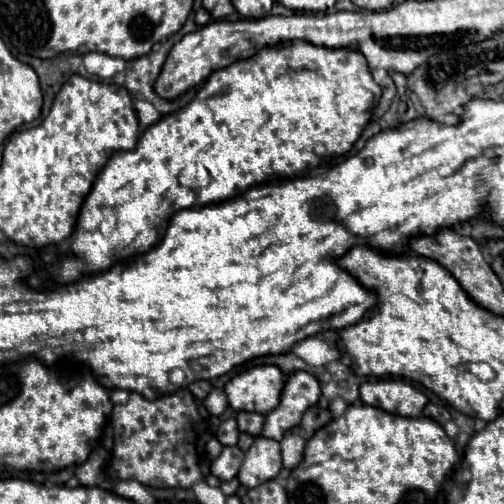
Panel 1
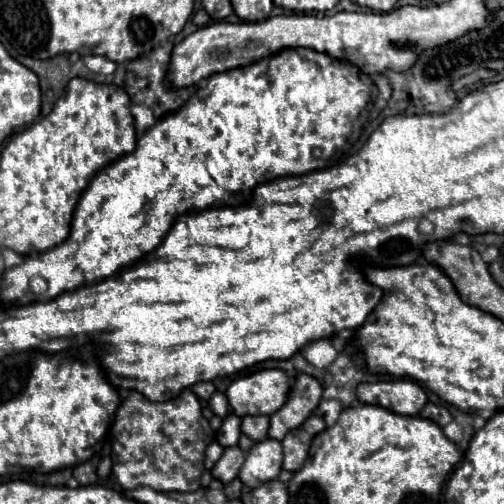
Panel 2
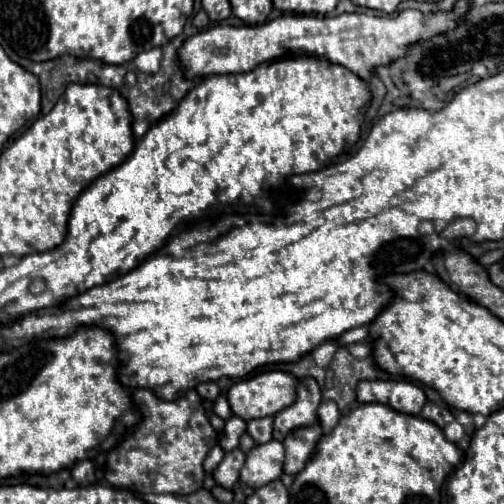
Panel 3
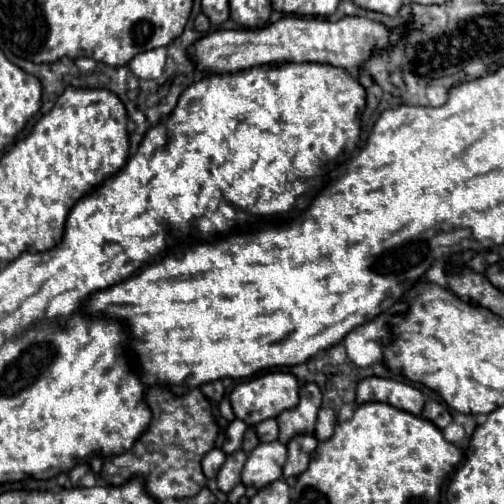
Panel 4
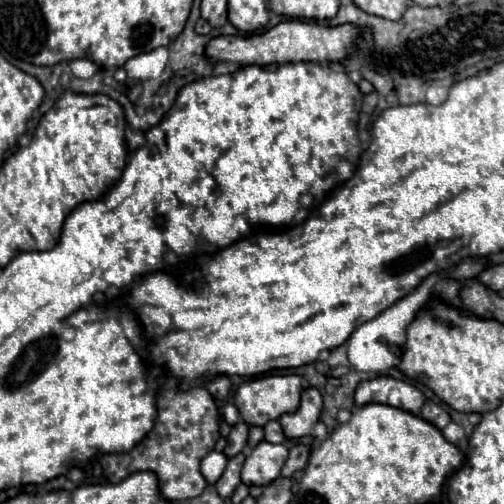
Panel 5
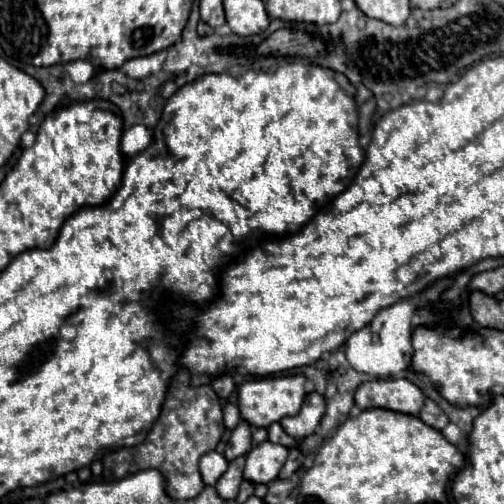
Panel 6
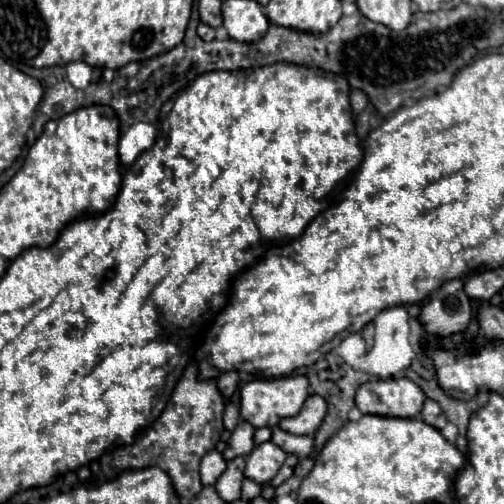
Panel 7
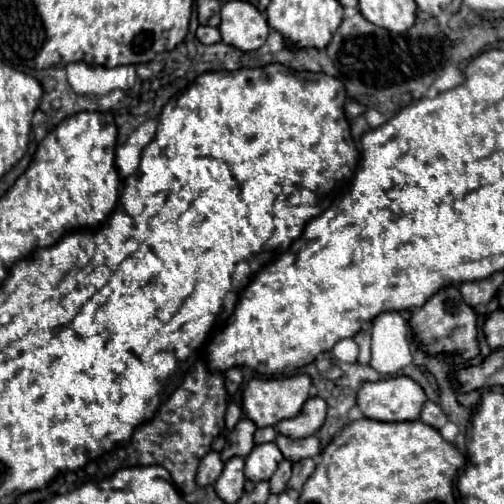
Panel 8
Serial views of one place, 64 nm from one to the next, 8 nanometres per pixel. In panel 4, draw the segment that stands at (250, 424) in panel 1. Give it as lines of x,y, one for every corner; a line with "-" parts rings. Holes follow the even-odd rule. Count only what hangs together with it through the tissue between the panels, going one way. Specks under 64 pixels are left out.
274,418
262,420
260,424
254,426
254,432
256,432
256,436
258,436
260,442
264,442
264,440
276,440
276,438
278,438
278,426
276,426
276,420
274,420

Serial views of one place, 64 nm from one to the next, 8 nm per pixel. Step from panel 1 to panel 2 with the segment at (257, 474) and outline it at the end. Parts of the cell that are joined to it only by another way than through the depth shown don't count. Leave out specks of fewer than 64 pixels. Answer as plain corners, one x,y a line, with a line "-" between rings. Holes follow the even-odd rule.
268,438
256,442
250,448
238,478
248,488
256,488
268,480
278,478
280,470
282,470
282,444
278,440

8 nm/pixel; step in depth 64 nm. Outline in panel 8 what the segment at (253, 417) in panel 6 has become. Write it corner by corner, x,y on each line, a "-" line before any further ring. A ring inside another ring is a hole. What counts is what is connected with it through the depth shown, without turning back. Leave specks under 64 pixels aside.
296,374
286,378
252,378
242,392
242,410
256,426
276,426
284,418
292,418
300,412
302,404
310,396
312,380
308,374

